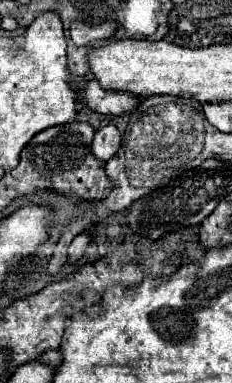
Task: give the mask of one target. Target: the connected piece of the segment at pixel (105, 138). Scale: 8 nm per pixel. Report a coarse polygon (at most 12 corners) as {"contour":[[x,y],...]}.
{"contour":[[114,125],[96,131],[92,151],[100,161],[120,149],[120,131]]}

